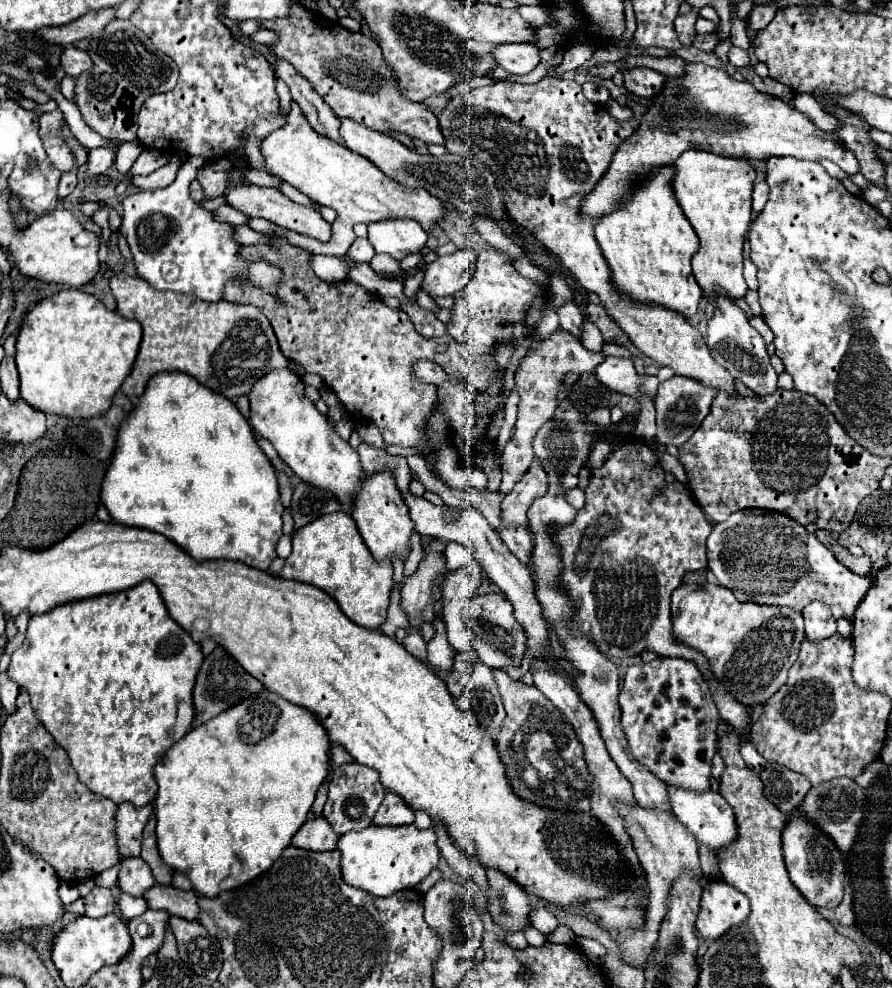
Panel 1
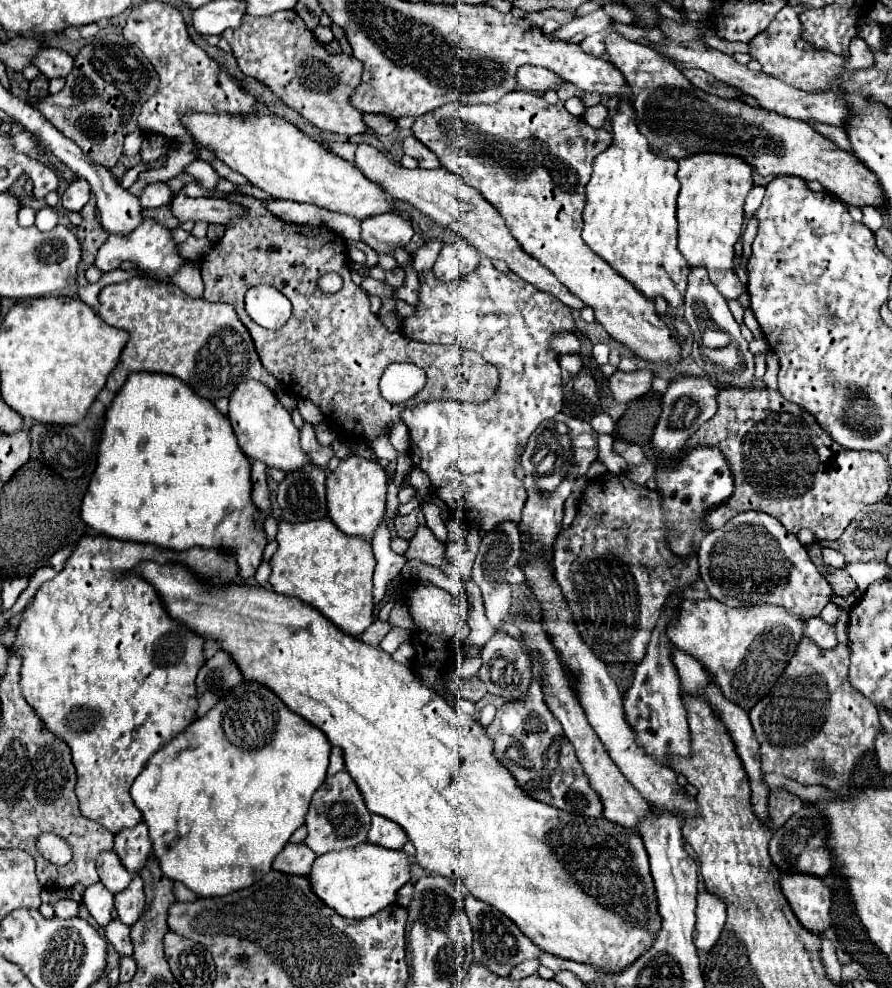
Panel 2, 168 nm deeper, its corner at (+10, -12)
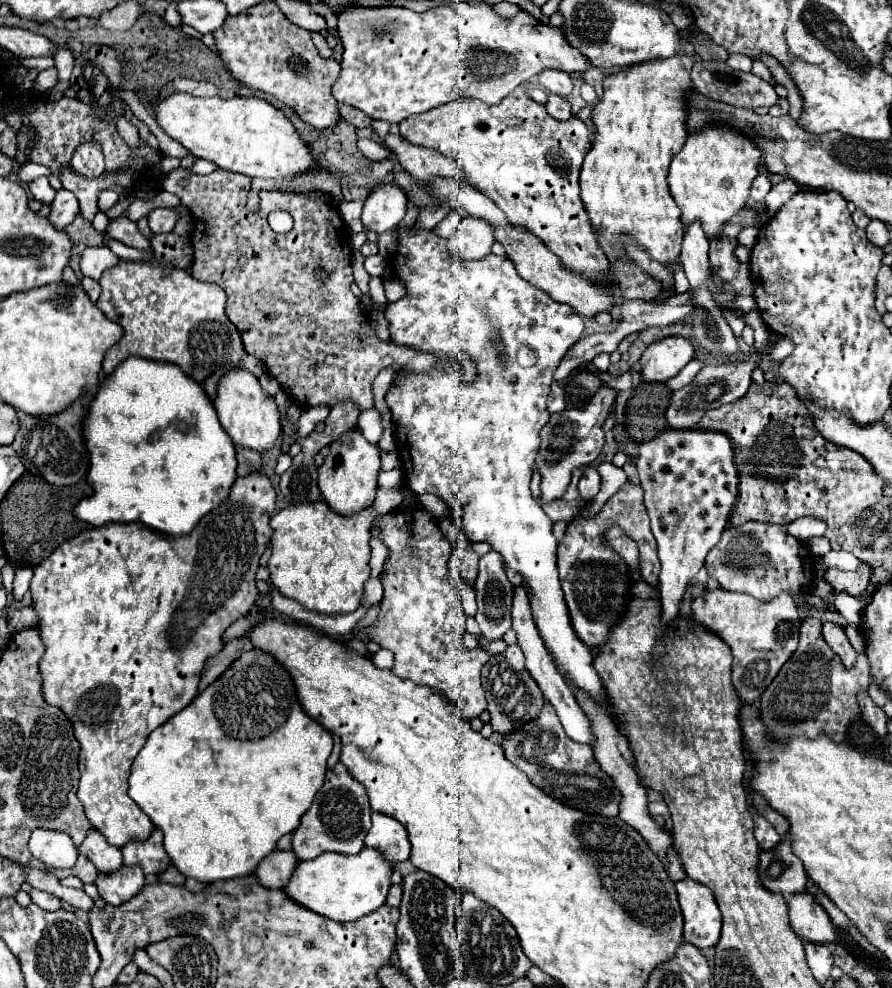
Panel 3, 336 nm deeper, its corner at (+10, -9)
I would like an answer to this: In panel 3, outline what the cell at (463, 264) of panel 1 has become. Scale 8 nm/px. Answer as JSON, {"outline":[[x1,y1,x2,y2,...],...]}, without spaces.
{"outline":[[465,216,449,238,449,250,463,260,481,260,491,252,495,242,493,226,477,216]]}

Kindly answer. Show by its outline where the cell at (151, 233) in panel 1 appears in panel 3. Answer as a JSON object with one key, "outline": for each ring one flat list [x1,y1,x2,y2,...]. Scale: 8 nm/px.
{"outline":[[97,246,97,248,87,248,81,256,81,272,87,278,99,280,101,272,105,268,111,268,119,262,119,258,107,248,107,246]]}

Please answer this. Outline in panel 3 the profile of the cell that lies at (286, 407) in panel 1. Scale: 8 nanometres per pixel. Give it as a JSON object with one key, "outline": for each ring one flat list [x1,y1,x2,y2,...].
{"outline":[[231,370,223,374,217,384,217,394,213,400,219,422,233,440,235,446,245,446,255,452,267,452,273,448,275,440,281,436,281,416,275,404,275,398,267,394,259,380,247,370]]}

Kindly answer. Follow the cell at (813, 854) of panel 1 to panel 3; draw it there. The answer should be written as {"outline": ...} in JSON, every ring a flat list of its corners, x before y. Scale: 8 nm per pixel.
{"outline":[[799,892,787,898,789,914,791,914,791,928,803,940,813,944,833,944,837,932,823,910,823,906,807,892]]}

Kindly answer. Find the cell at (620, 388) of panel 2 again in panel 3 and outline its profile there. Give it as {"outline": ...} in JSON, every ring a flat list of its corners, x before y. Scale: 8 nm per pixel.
{"outline":[[669,336,653,342,641,356,641,378,647,382,667,382,669,378,677,376,681,368,693,360,693,356,695,346,687,338]]}

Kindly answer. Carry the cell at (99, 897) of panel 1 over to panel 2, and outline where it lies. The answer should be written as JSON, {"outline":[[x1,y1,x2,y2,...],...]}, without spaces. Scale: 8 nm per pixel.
{"outline":[[61,899,53,909,59,919,73,919,73,917,79,917,81,907,83,907,83,903,77,903,73,899]]}

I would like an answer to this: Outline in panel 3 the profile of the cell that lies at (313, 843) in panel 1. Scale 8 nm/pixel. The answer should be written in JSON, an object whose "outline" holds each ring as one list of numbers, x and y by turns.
{"outline":[[273,850,259,862,259,868,255,868,255,876,265,888,283,888,289,882,295,866,297,858,291,850,289,852]]}

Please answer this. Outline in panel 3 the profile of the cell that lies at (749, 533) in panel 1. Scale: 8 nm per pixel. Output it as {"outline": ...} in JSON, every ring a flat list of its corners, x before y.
{"outline":[[747,522,743,532,737,528,725,530,725,540,721,540,713,552,713,562,707,562,713,568,707,568,709,576,719,580,725,590,745,592,757,600,771,600,779,592,789,592,797,606,803,610,801,616,813,614,811,606,799,598,799,592,807,592,813,580,811,552,805,544,785,532,785,526]]}

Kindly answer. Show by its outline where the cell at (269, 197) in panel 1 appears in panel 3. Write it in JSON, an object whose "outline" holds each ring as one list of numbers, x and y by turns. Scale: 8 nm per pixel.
{"outline":[[155,208,155,210,149,212,147,220,149,220,151,232,155,232,155,234,171,232,175,222,177,222,177,212,171,210,171,208]]}

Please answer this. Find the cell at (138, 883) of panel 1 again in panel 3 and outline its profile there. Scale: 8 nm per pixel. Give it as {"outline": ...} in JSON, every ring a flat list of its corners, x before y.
{"outline":[[91,830,87,834,87,838,83,840,83,844,79,846,79,852,85,854,99,872,117,872,123,866,123,858,121,858,121,850,107,844,105,836,99,830]]}

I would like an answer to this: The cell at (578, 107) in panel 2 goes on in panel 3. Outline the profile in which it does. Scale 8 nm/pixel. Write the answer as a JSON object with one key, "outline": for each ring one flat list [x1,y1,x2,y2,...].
{"outline":[[549,94,549,96,547,96,545,108,547,108,547,112,549,112,555,120,567,120,567,118,571,116,571,104,569,104,565,98,555,96,555,94]]}

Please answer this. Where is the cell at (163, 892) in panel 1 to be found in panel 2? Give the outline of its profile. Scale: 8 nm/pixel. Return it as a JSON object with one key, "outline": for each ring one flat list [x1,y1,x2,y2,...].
{"outline":[[135,875,131,885,115,895,115,911,119,913,119,919,131,927,133,923,139,921,139,915,143,913,145,907,147,903,143,895,143,881,139,879,139,875]]}

